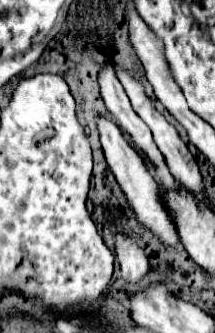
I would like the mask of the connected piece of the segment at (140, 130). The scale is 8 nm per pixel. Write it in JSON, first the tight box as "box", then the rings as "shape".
{"box":[99,63,177,189],"shape":[[[105,63],[99,71],[99,89],[101,89],[101,97],[105,101],[105,107],[109,109],[111,117],[121,127],[121,131],[129,133],[133,137],[135,145],[141,149],[141,153],[145,153],[155,163],[155,179],[159,181],[159,185],[165,189],[177,187],[173,175],[169,173],[169,169],[165,165],[161,151],[153,143],[151,131],[145,127],[145,123],[141,123],[141,117],[133,111],[129,97],[125,95],[125,89],[121,87],[119,79],[115,77],[115,69],[111,63]]]}

